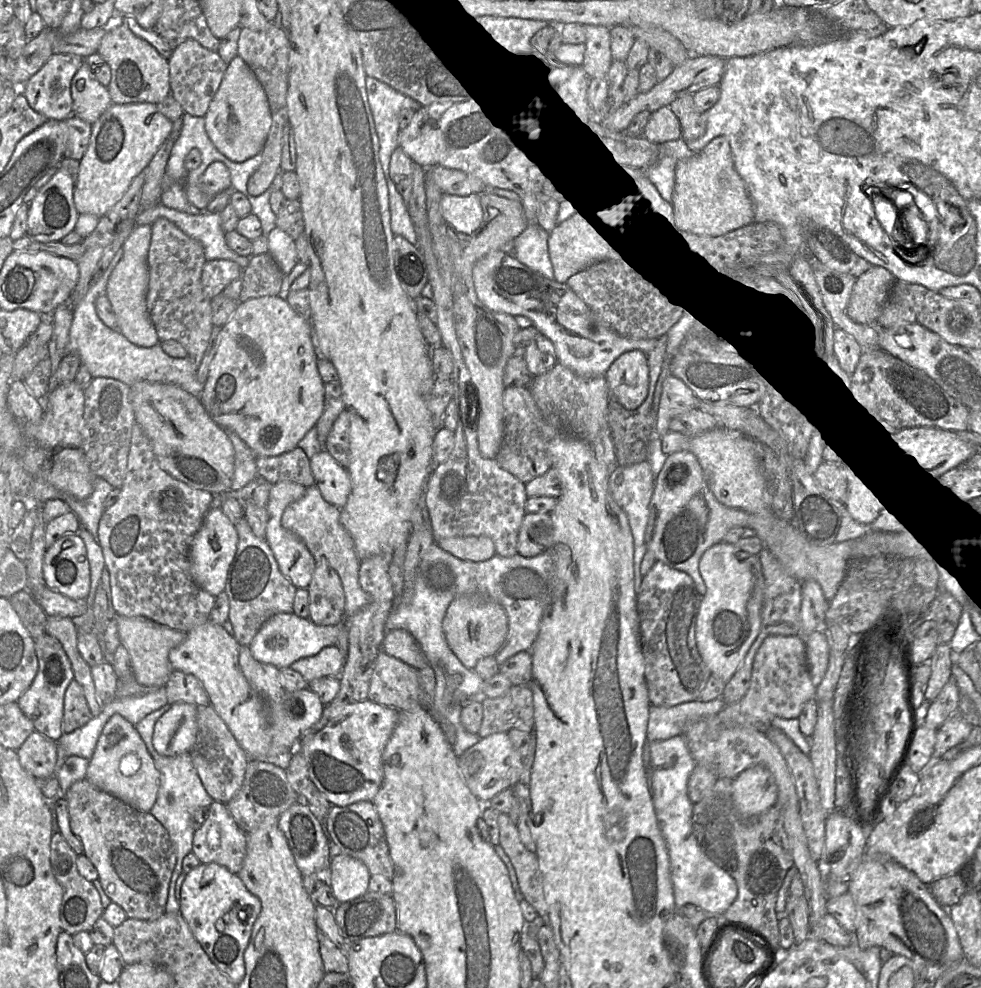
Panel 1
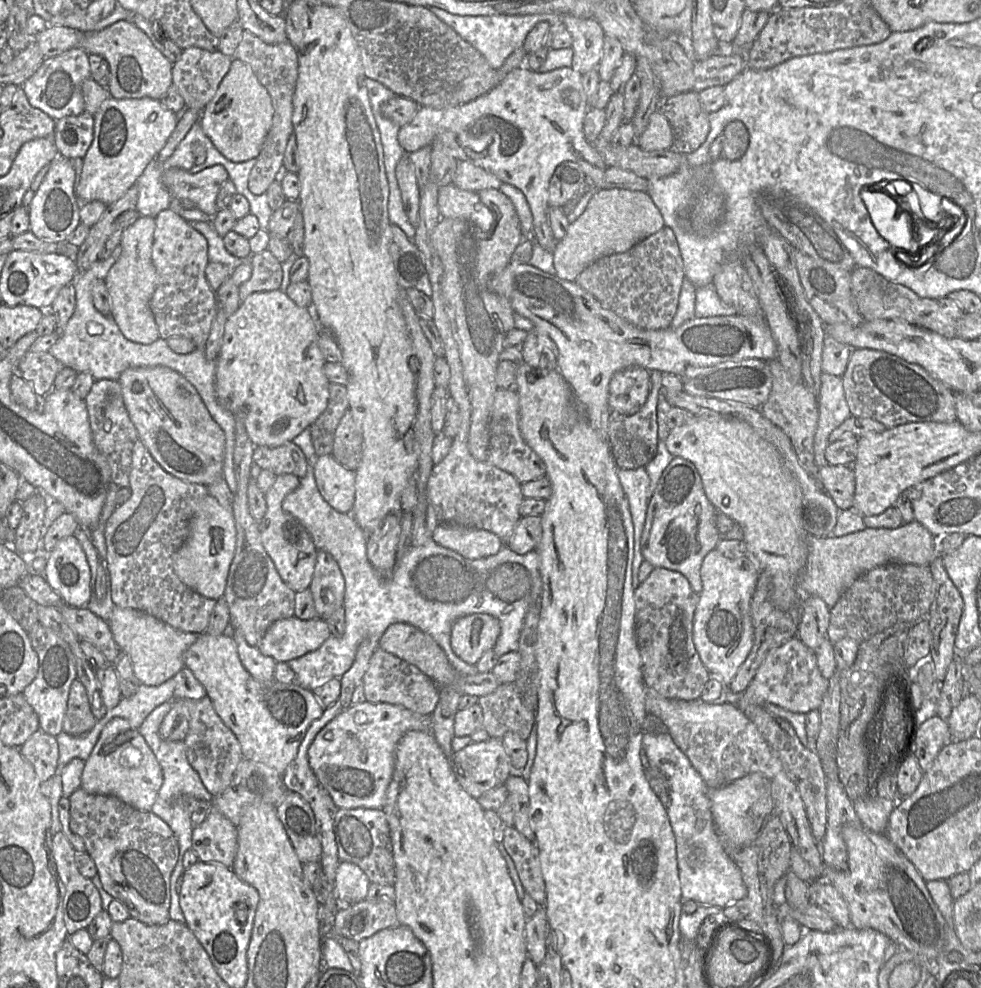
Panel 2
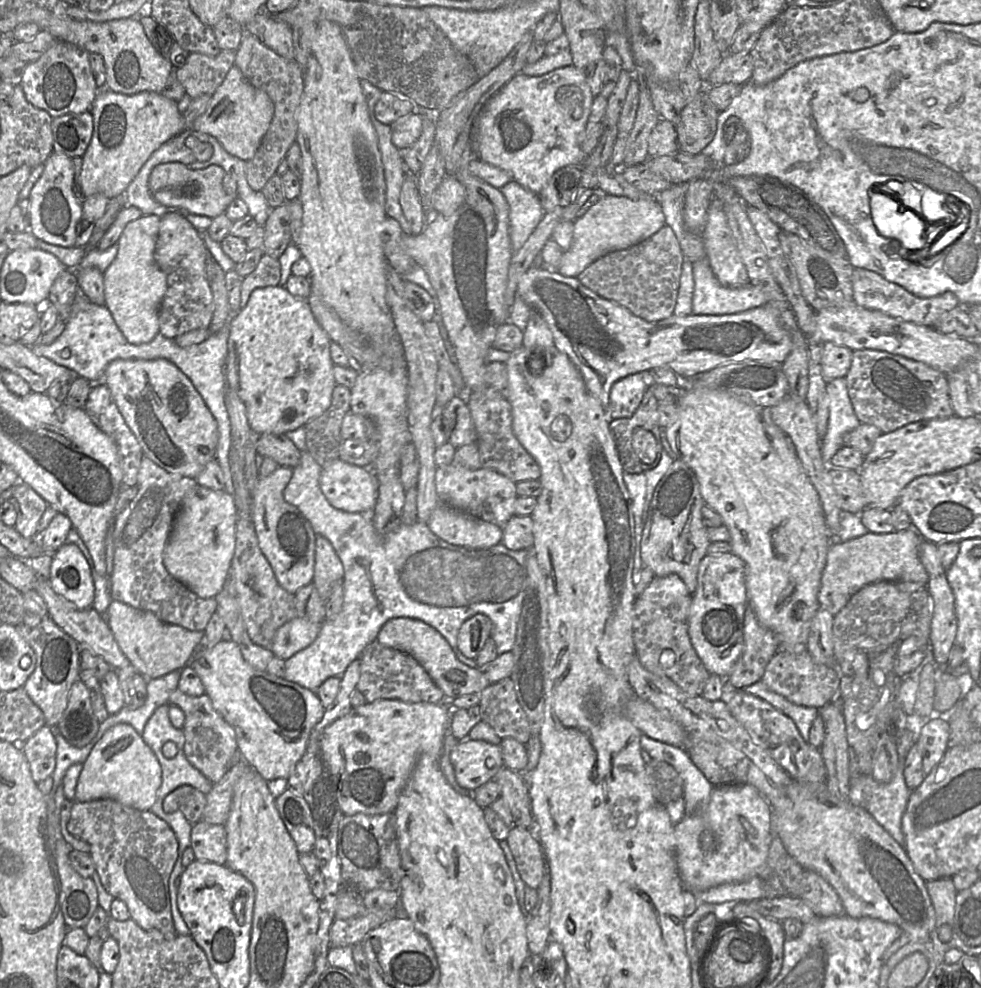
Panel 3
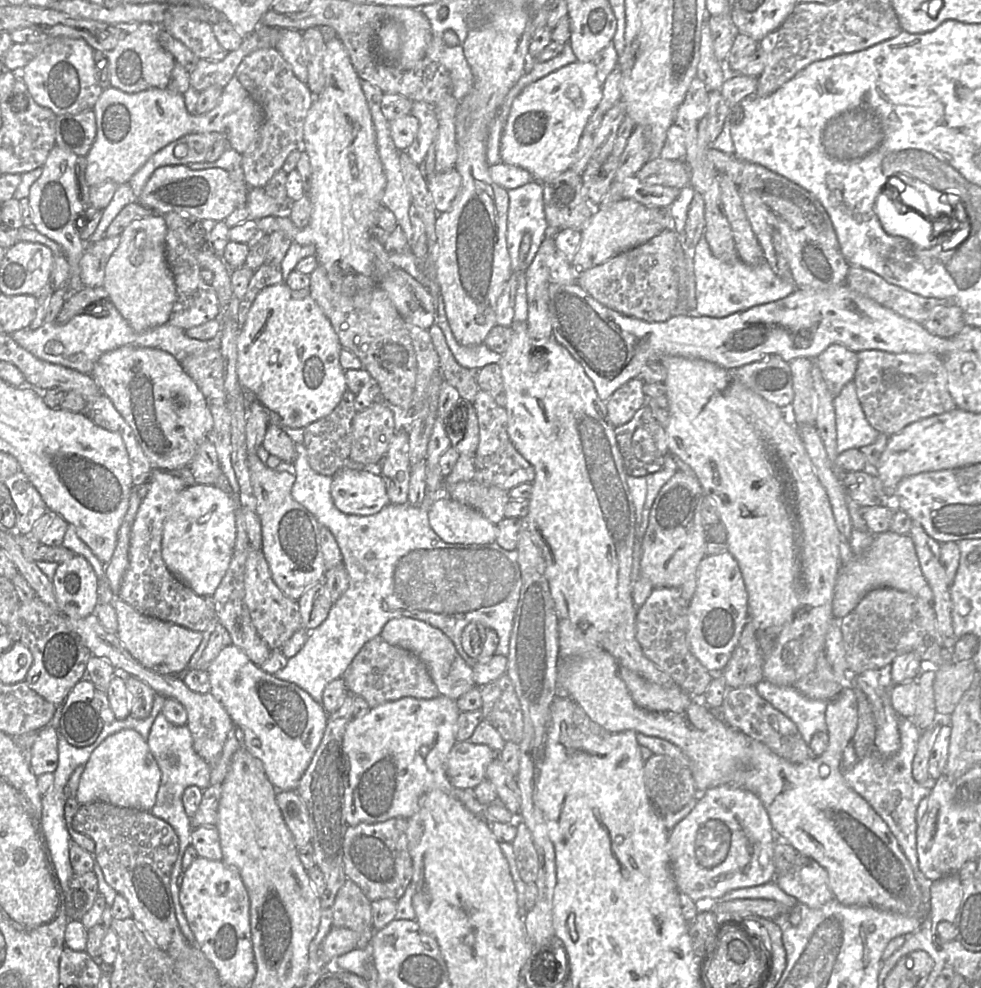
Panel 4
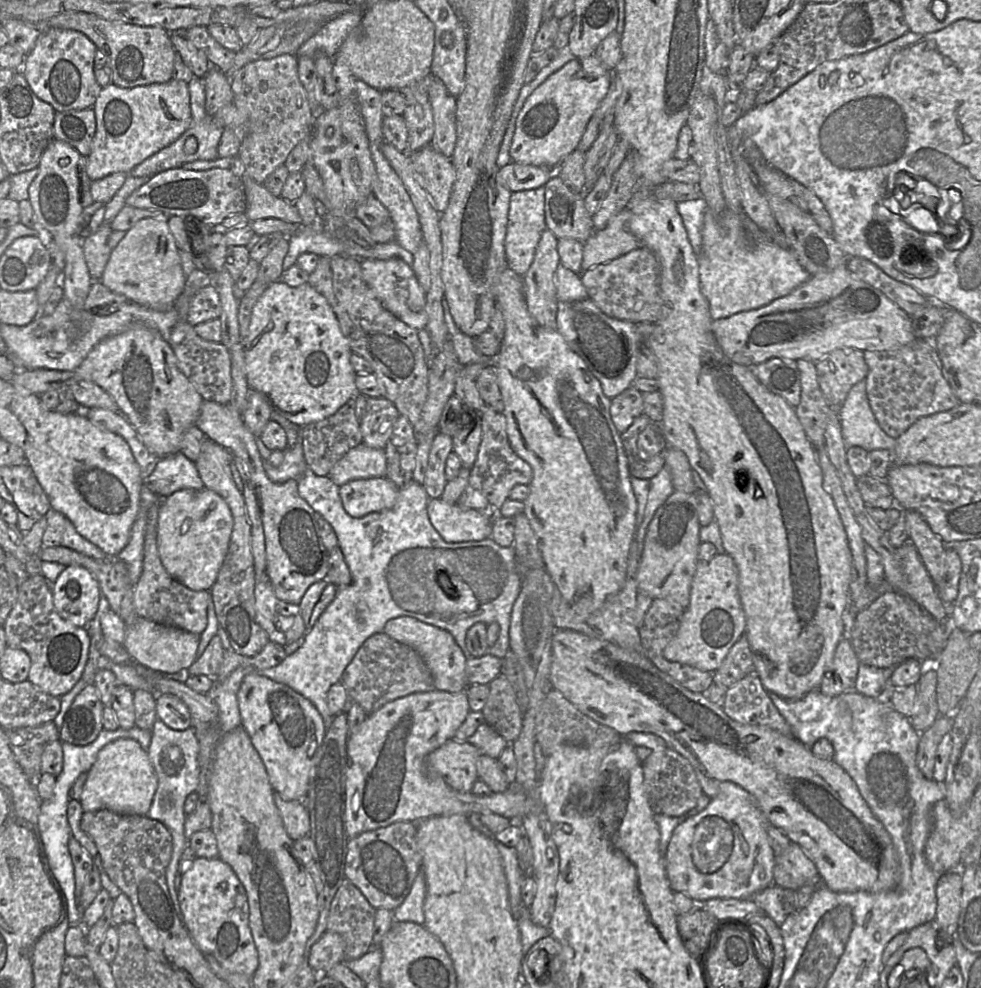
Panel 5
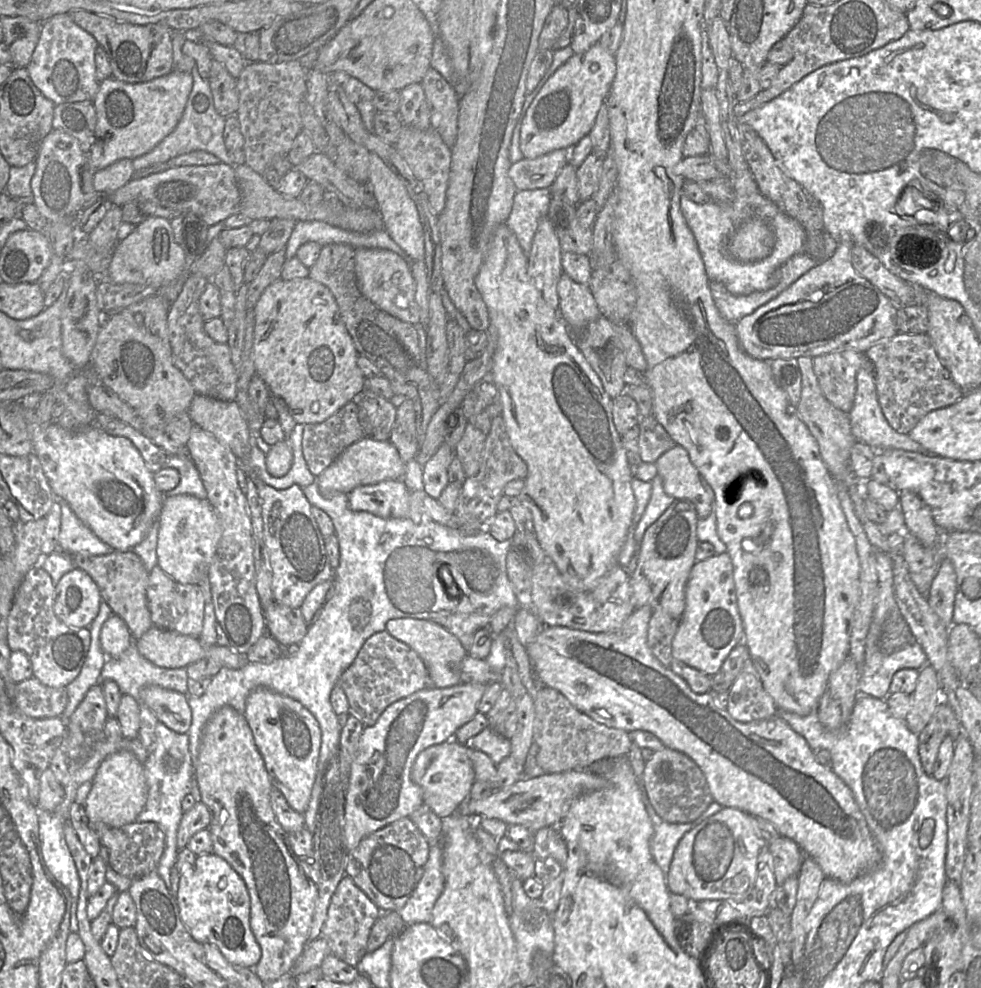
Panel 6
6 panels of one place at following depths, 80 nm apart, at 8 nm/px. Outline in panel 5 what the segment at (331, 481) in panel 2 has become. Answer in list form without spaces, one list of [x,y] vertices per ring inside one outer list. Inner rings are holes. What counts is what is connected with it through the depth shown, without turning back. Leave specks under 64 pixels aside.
[[[386,477],[352,480],[339,487],[343,508],[354,518],[392,508],[398,494],[397,486]]]

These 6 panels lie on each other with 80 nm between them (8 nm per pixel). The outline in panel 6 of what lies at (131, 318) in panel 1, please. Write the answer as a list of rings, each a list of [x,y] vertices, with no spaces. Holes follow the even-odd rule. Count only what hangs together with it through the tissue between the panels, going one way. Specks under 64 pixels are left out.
[[[148,217],[116,244],[108,268],[108,279],[115,284],[163,286],[184,270],[185,258],[185,251],[174,240],[169,221],[160,217]]]

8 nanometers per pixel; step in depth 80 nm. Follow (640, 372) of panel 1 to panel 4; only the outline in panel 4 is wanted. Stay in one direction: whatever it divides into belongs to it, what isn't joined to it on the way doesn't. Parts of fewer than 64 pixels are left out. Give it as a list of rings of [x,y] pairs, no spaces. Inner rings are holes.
[[[641,378],[631,379],[619,387],[606,402],[608,418],[613,427],[630,421],[638,409],[647,403],[642,391],[644,381]]]

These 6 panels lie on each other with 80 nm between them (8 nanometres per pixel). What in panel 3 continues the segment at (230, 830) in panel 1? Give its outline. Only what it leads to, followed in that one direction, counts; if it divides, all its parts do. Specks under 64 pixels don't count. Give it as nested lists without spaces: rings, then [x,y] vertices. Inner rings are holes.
[[[199,821],[191,831],[191,848],[195,859],[226,865],[227,841],[223,825]]]

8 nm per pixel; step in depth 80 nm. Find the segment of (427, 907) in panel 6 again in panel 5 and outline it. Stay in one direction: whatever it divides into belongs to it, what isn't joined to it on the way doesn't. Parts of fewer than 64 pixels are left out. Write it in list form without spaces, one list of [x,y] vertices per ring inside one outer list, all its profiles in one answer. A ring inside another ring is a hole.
[[[423,869],[418,872],[412,888],[403,903],[394,909],[396,922],[414,922],[423,925],[423,905],[426,897],[426,880]]]

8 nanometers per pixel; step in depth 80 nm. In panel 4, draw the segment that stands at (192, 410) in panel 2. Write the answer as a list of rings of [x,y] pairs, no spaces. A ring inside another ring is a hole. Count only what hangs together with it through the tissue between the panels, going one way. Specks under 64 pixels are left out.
[[[126,345],[103,354],[89,375],[131,427],[154,468],[179,471],[189,467],[197,448],[213,429],[213,417],[206,398],[175,357],[159,349]]]

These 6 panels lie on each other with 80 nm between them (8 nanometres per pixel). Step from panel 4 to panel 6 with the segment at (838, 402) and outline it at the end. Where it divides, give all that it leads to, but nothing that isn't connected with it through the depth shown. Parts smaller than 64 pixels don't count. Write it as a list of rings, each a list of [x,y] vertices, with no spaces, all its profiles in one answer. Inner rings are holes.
[[[868,359],[866,364],[857,373],[856,384],[854,404],[848,413],[851,431],[856,441],[866,443],[874,450],[901,449],[922,454],[928,453],[922,445],[912,440],[908,434],[898,433],[889,425],[878,401],[874,367]]]

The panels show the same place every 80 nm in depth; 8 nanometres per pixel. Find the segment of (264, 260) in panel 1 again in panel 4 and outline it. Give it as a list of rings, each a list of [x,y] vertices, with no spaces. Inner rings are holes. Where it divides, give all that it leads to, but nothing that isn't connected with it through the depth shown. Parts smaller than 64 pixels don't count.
[[[263,264],[254,271],[243,298],[239,300],[237,316],[239,330],[243,327],[248,311],[257,294],[265,287],[279,283],[283,283],[281,265]]]

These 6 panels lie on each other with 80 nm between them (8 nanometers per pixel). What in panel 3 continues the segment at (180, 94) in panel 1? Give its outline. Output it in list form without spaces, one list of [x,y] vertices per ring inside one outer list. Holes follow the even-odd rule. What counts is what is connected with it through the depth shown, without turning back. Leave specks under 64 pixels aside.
[[[222,50],[217,56],[208,56],[192,52],[181,67],[175,68],[175,74],[179,82],[185,88],[186,94],[192,99],[201,95],[213,95],[217,88],[223,83],[228,72],[235,65],[236,50]]]

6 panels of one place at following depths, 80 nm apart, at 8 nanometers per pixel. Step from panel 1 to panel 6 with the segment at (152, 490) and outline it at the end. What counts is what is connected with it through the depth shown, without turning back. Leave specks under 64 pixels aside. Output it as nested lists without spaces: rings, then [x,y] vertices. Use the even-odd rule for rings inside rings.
[[[156,565],[149,572],[146,597],[154,626],[199,638],[203,630],[205,599],[198,584],[180,584]]]

